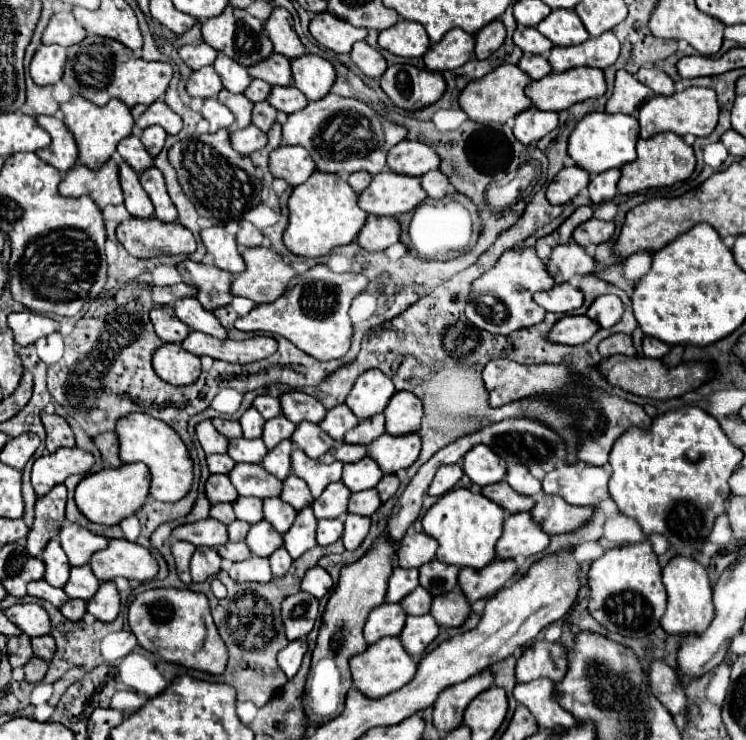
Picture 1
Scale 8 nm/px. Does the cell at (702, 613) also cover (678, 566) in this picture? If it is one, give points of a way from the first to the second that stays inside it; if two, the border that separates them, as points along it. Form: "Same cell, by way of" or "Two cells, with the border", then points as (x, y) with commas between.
Same cell, by way of (689, 590)

